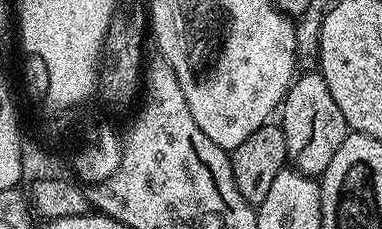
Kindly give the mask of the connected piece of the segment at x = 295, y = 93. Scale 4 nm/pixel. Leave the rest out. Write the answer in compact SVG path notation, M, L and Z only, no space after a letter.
M299 73L291 82L280 107L280 125L284 132L286 145L286 161L301 174L321 176L332 164L332 156L336 156L336 148L344 144L348 127L344 120L344 112L340 112L336 100L332 100L332 92L328 92L328 84L321 73Z

